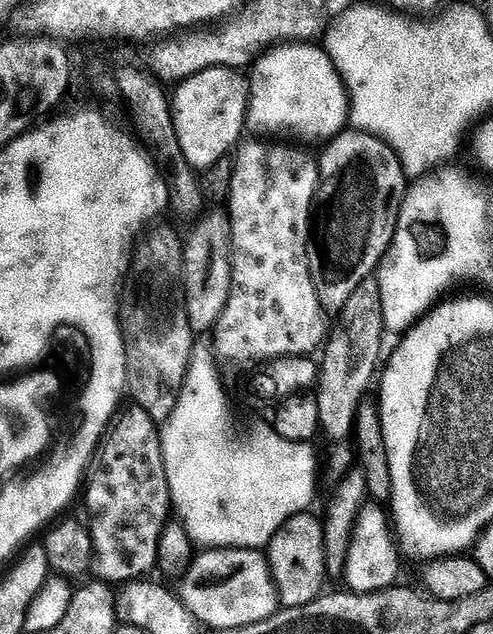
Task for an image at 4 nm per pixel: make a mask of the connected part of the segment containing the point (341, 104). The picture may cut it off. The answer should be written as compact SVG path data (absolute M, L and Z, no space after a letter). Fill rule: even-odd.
M303 43L273 47L256 60L254 70L247 121L251 130L253 127L268 135L285 131L300 139L321 141L332 140L345 130L350 119L348 95L327 50Z

